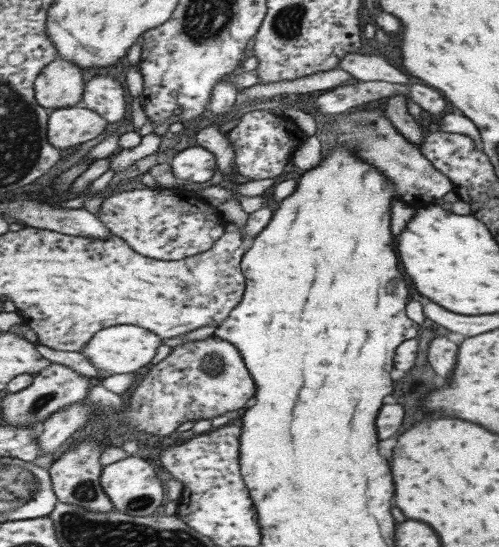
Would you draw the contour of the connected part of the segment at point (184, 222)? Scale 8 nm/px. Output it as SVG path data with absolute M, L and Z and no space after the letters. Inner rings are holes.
M137 186L129 191L124 190L107 198L97 216L101 217L101 221L114 235L124 238L139 254L161 261L183 260L211 250L213 245L224 236L224 226L229 223L219 208L203 200L203 196L199 196L198 192L180 188L149 189Z

